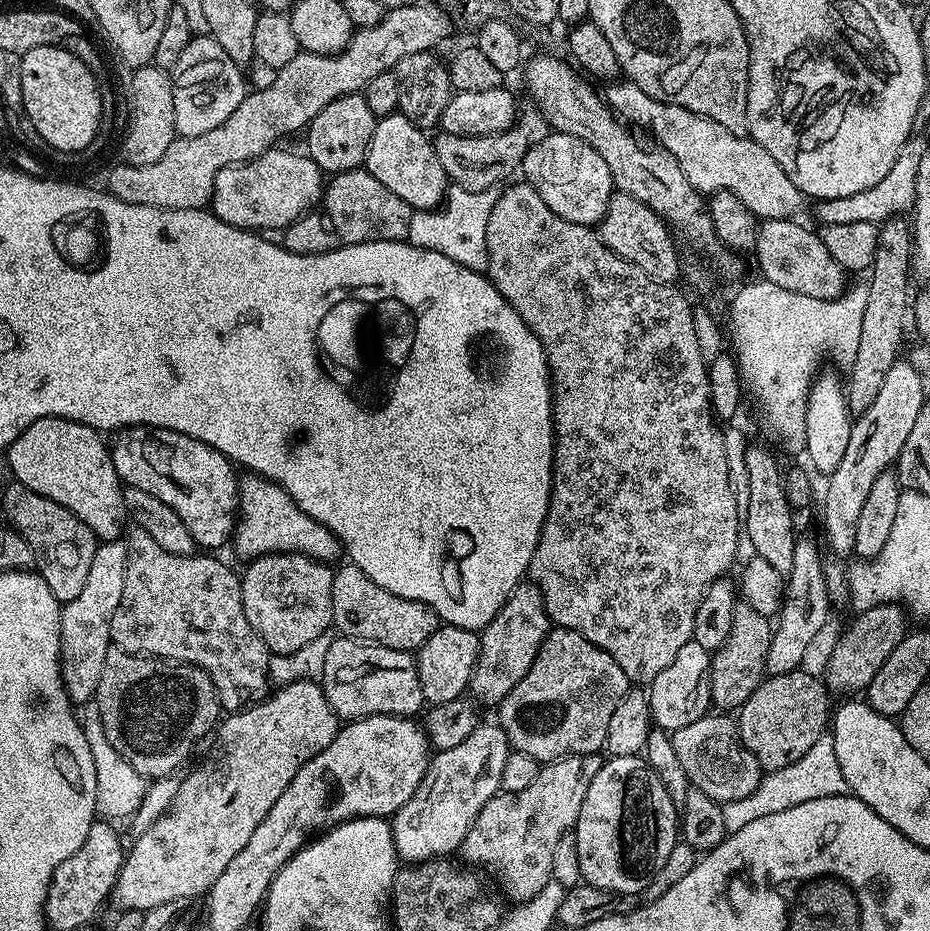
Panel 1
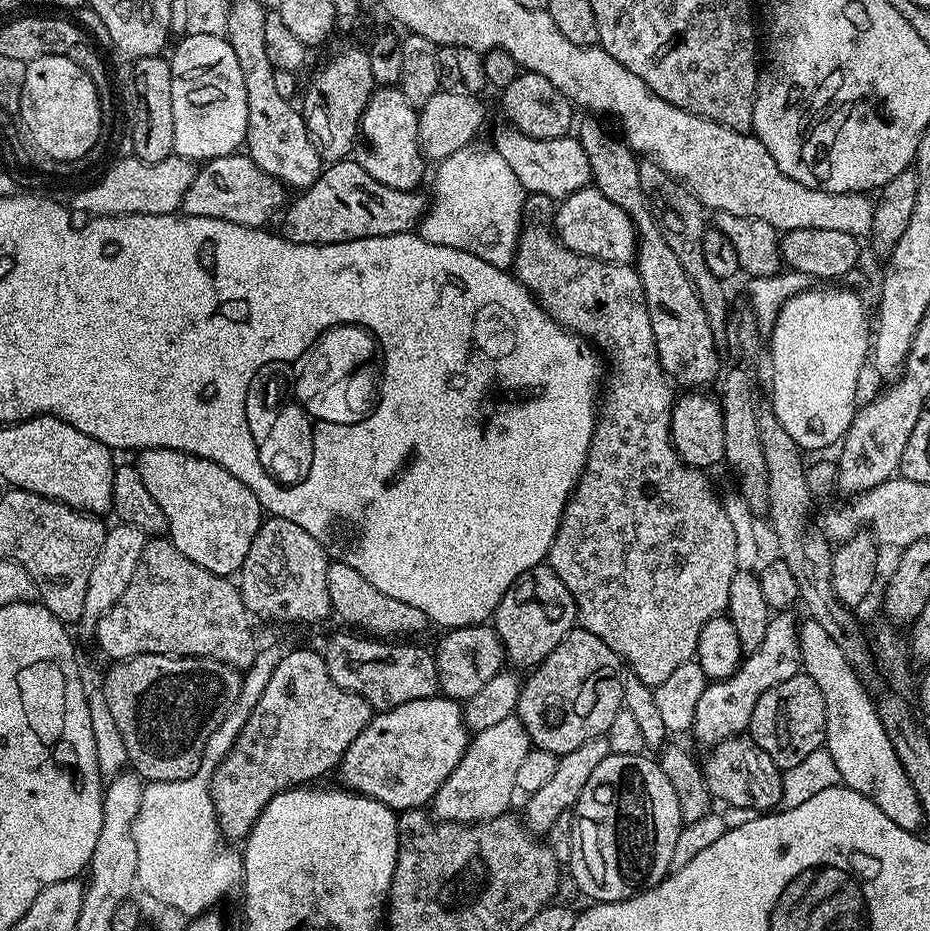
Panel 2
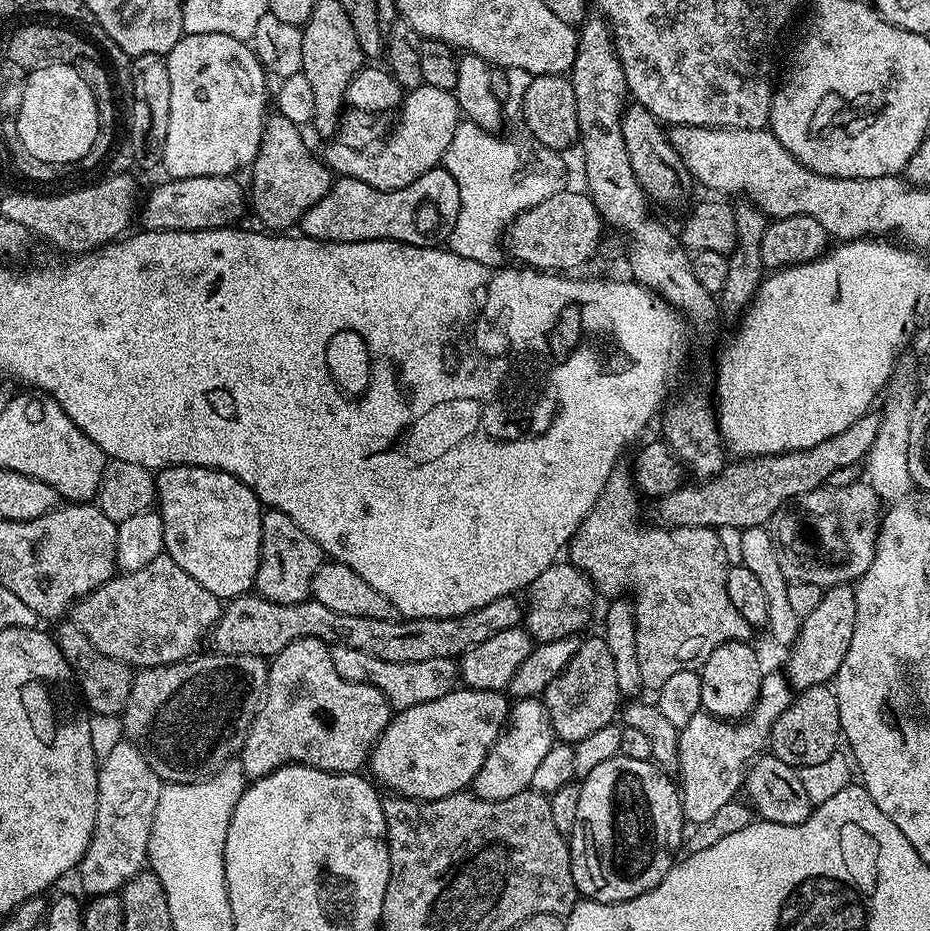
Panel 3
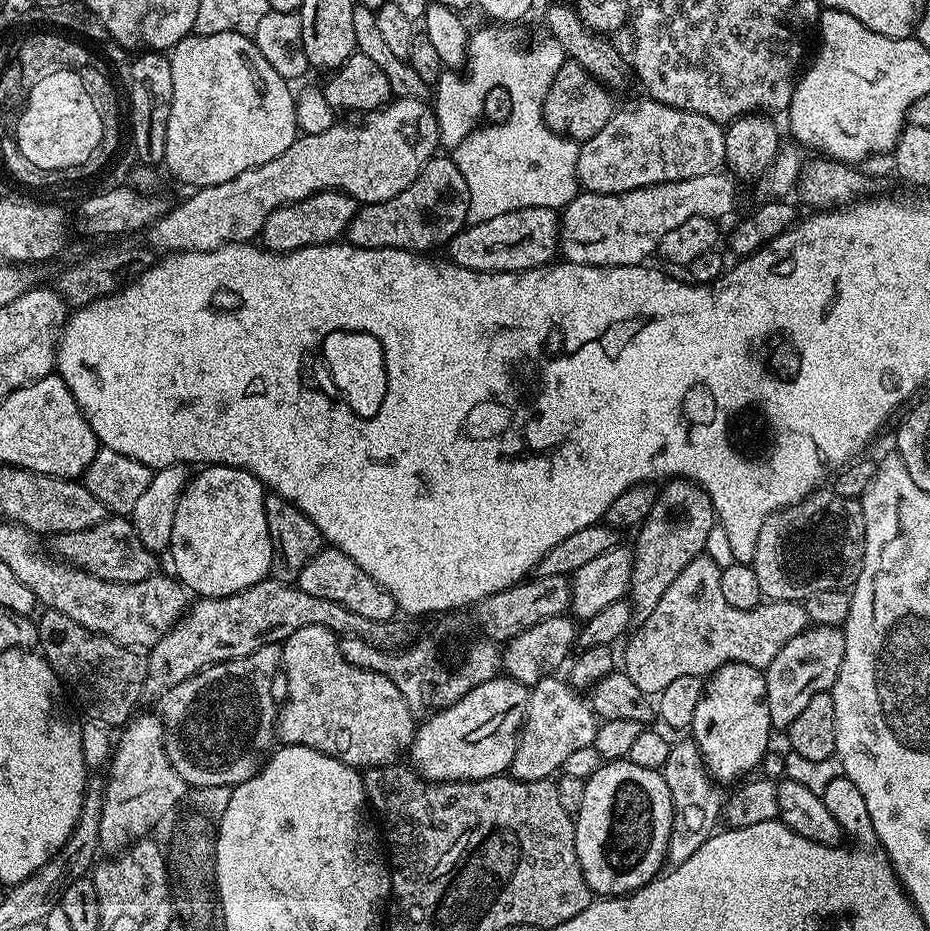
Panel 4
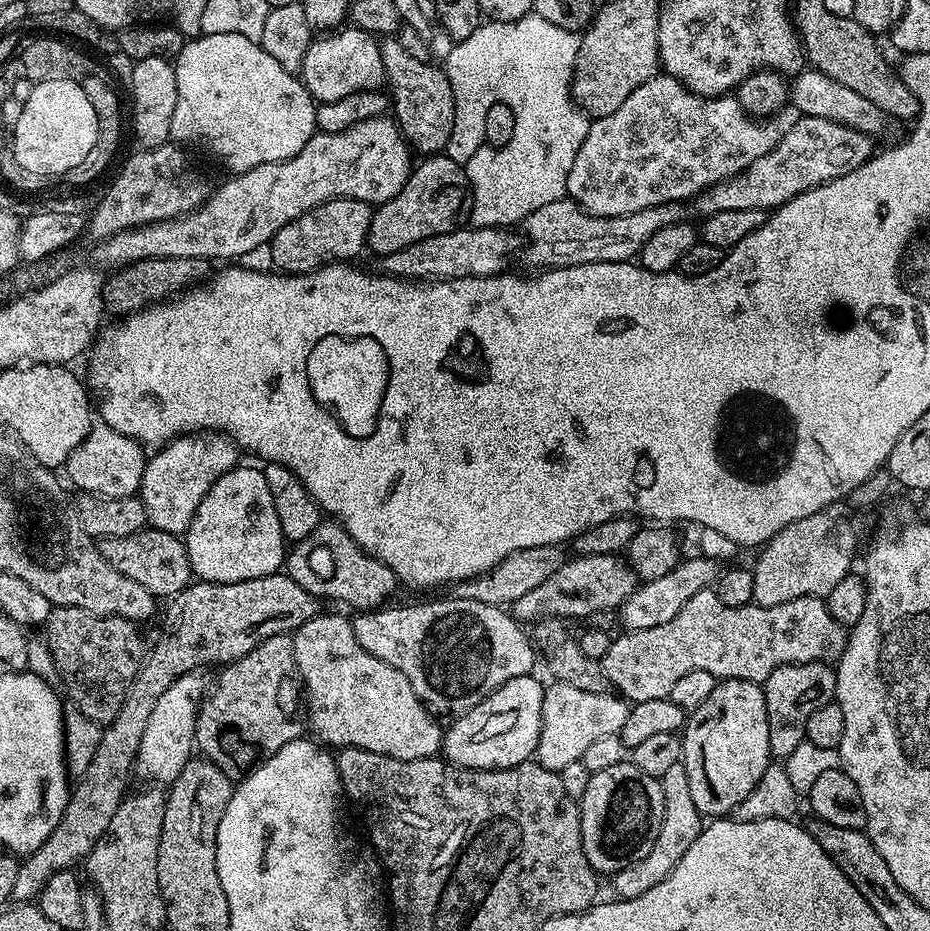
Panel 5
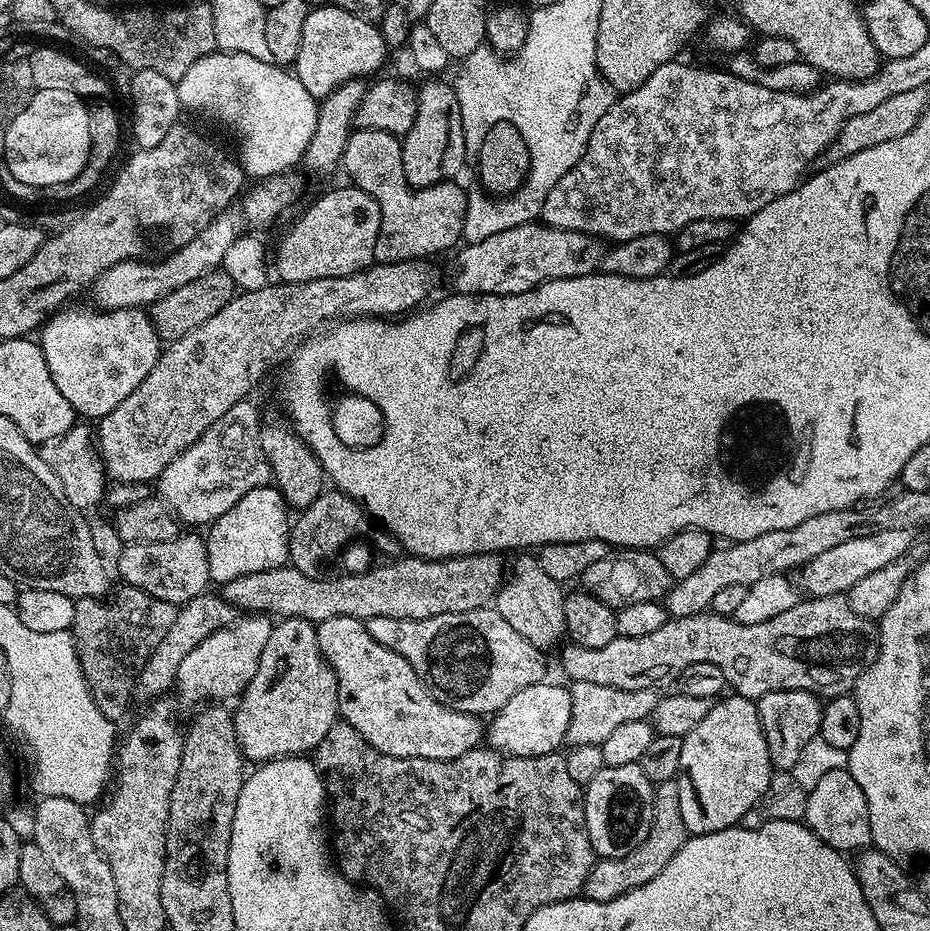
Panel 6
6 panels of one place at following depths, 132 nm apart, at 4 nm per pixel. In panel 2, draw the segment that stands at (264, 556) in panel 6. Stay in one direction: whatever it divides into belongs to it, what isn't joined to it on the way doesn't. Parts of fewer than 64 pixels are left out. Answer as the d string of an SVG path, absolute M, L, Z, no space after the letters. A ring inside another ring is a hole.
M145 448L134 460L142 486L150 490L154 502L162 506L162 514L166 514L168 530L167 539L190 562L198 562L206 570L219 576L235 577L240 571L242 562L246 562L246 554L250 554L250 542L254 542L254 534L258 534L262 519L262 509L258 498L230 470L222 470L220 464L210 462L206 458L198 458L194 454L186 454L169 448Z

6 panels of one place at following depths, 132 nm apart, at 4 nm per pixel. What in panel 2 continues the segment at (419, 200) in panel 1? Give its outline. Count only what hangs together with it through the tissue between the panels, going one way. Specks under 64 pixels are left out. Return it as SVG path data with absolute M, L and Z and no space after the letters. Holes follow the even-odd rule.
M380 86L373 91L370 102L360 119L360 136L368 139L369 148L369 152L362 156L362 163L366 174L370 174L370 178L378 178L382 186L390 186L394 190L416 190L421 187L420 179L424 176L426 157L420 151L419 121L420 113L417 105L406 102L406 94L402 94L398 86Z

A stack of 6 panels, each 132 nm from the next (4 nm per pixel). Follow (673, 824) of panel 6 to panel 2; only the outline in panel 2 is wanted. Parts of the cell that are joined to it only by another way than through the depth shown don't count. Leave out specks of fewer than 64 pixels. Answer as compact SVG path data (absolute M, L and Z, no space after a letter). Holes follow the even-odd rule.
M788 610L777 611L769 619L766 634L758 650L747 653L740 668L730 678L711 681L706 690L702 690L702 699L698 701L698 710L694 714L690 732L705 746L720 744L731 736L747 733L754 706L758 706L758 698L762 698L766 690L786 682L786 678L794 678L801 672L800 630L798 620L795 620L792 614Z

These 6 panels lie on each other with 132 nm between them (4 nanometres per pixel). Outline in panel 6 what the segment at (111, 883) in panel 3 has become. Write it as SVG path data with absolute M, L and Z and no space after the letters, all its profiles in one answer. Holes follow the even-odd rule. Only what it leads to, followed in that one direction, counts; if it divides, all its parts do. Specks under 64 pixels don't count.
M244 614L227 624L225 628L218 629L210 638L198 642L186 658L182 658L182 666L178 666L176 671L176 682L174 692L180 695L180 700L184 704L203 705L205 702L228 702L228 699L239 697L244 687L254 678L258 670L258 662L262 658L262 650L266 650L266 642L270 638L274 627L274 620L268 614Z

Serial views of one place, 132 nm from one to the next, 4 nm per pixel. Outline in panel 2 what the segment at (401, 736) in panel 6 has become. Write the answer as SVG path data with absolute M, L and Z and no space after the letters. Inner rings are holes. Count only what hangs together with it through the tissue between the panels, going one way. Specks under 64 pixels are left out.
M296 648L285 651L284 657L274 666L274 674L270 674L270 682L258 698L254 710L242 726L233 748L226 754L224 761L213 774L212 798L216 813L219 816L220 830L223 839L228 842L243 841L254 826L254 822L262 814L262 810L279 792L287 788L299 788L311 785L319 776L337 769L340 759L346 754L350 742L362 734L362 730L371 722L374 715L372 705L358 694L342 690L334 678L330 678L330 670L326 670L326 662L319 651L312 648Z

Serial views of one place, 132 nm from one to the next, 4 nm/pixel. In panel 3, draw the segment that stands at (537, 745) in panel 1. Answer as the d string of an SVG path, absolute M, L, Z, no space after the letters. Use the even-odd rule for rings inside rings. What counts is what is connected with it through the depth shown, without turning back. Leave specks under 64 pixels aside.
M599 635L581 639L580 649L574 658L546 686L542 694L544 708L552 723L555 739L560 742L575 742L586 738L586 734L594 734L594 730L602 730L602 726L613 723L617 719L622 697L618 690L618 681L614 679L614 658L610 658L610 649Z

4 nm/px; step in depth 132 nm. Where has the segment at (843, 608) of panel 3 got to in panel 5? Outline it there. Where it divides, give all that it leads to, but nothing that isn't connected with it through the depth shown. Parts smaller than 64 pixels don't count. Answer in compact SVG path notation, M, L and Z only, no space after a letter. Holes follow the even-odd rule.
M811 660L805 664L783 664L762 681L766 710L768 711L768 750L773 757L786 758L794 754L799 744L805 743L806 728L804 724L822 706L833 703L836 699L836 670L831 663L822 660Z

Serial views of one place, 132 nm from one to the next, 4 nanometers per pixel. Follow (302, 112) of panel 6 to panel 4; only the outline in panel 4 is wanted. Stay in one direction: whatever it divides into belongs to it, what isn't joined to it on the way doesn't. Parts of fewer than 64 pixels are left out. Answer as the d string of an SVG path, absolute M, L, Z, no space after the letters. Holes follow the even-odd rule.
M223 32L222 34L210 34L209 36L189 34L184 39L179 40L176 47L171 49L170 59L172 73L174 74L174 98L170 106L172 122L166 126L166 150L164 151L162 164L163 167L166 166L172 171L174 179L181 180L184 184L192 184L193 189L218 186L222 182L230 182L230 178L238 178L238 174L242 174L254 166L262 166L262 162L270 162L270 158L278 158L278 154L282 154L282 150L289 148L296 140L298 135L295 118L296 96L293 90L291 92L288 89L291 88L289 81L283 80L278 74L278 70L274 70L274 66L270 66L270 62L266 62L266 58L262 58L255 39L237 32Z

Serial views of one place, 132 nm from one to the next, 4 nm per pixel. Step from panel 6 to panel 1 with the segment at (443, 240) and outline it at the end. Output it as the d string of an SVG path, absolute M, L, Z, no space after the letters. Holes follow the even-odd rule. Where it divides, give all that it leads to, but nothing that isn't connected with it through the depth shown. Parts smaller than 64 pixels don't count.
M367 167L338 172L327 181L320 203L284 229L283 245L294 254L322 254L362 242L404 240L413 211L394 190L382 186L378 178L371 176Z

